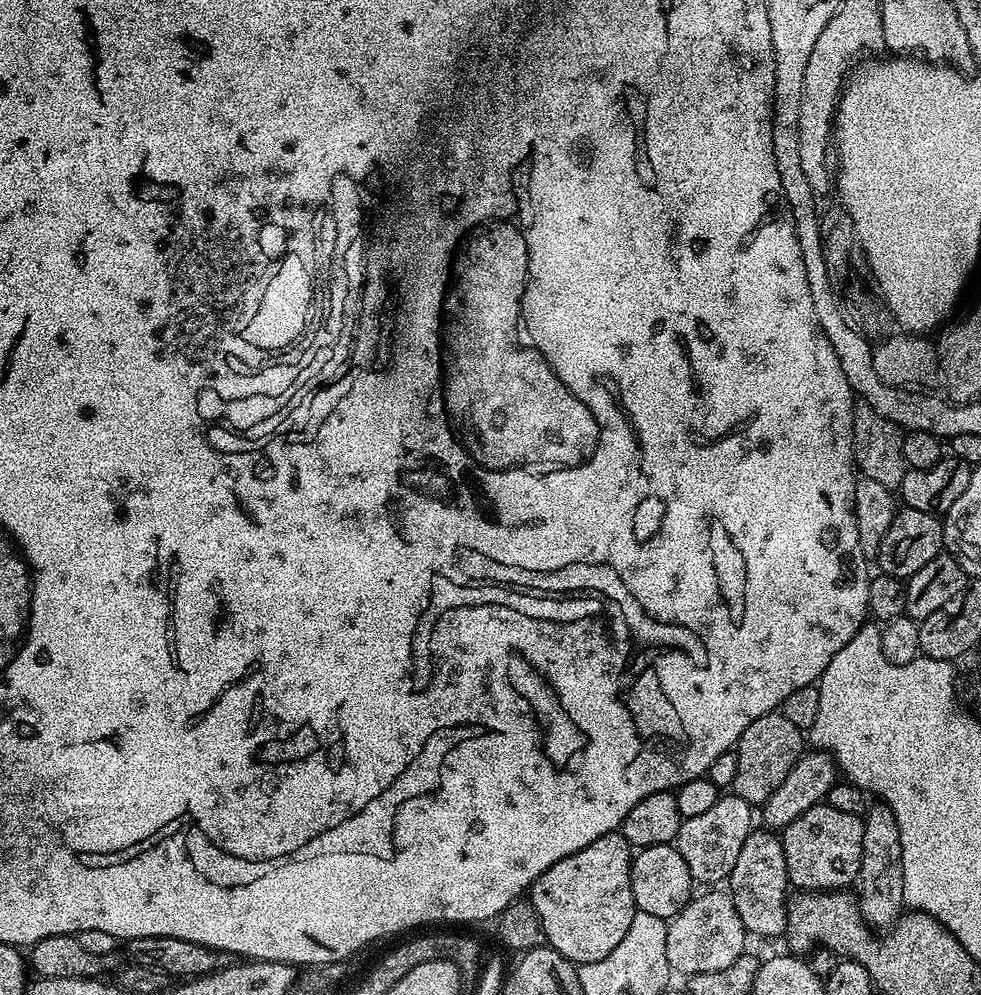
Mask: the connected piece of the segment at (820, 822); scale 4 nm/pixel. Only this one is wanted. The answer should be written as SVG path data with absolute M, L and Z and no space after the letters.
M826 802L794 818L782 829L789 885L806 892L835 892L855 885L862 862L863 828L861 817L834 810Z

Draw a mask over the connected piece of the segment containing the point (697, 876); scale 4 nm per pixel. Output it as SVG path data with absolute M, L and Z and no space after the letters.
M733 792L722 794L714 806L695 818L683 819L674 846L686 861L695 883L725 881L738 860L739 851L754 830L753 805Z

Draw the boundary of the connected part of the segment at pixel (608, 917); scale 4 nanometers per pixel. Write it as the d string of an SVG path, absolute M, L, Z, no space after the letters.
M619 831L606 834L590 846L554 862L550 870L541 874L530 889L530 903L540 919L547 947L571 960L573 964L589 964L598 962L598 958L606 958L622 938L626 938L626 930L630 930L630 922L634 922L636 903L632 893L632 858L634 849L626 842Z

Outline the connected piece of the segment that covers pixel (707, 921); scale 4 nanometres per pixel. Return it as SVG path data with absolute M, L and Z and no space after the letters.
M727 891L693 895L684 909L673 920L668 921L668 967L673 973L681 972L681 977L684 978L702 974L706 970L722 970L746 951L744 939L746 933L742 918L738 918L738 910L734 910L734 902Z

